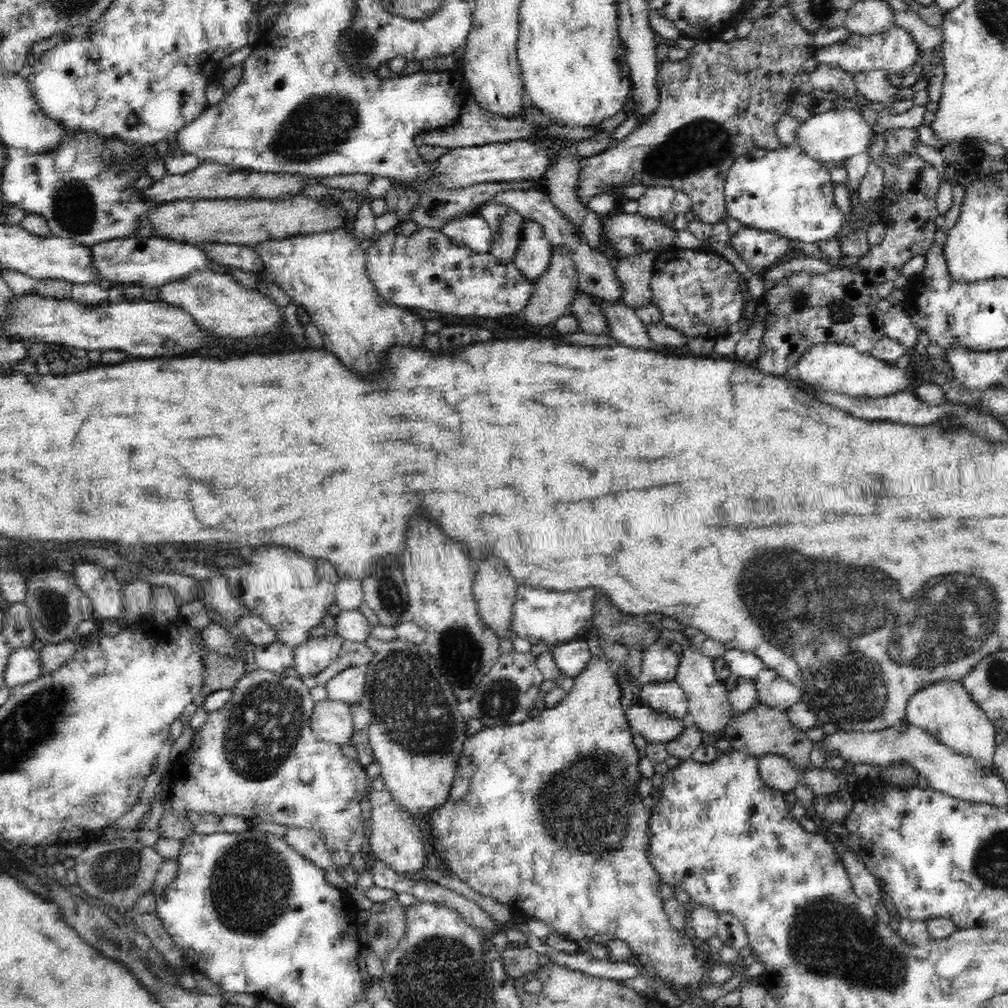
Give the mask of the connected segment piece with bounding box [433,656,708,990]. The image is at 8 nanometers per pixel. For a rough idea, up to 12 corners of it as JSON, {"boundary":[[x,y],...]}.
{"boundary":[[616,672],[484,726],[449,875],[696,989]]}

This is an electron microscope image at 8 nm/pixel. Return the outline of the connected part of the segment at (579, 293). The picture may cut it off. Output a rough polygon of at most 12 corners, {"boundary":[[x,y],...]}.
{"boundary":[[576,289],[569,306],[578,331],[611,335],[604,302]]}

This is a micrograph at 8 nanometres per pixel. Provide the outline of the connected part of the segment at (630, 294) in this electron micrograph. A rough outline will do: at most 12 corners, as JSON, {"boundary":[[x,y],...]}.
{"boundary":[[657,253],[614,262],[623,302],[634,310],[651,303]]}

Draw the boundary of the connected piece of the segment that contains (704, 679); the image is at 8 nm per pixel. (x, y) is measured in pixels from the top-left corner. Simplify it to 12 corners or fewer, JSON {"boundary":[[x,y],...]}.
{"boundary":[[684,648],[675,680],[688,701],[685,726],[718,734],[733,717],[714,658]]}

